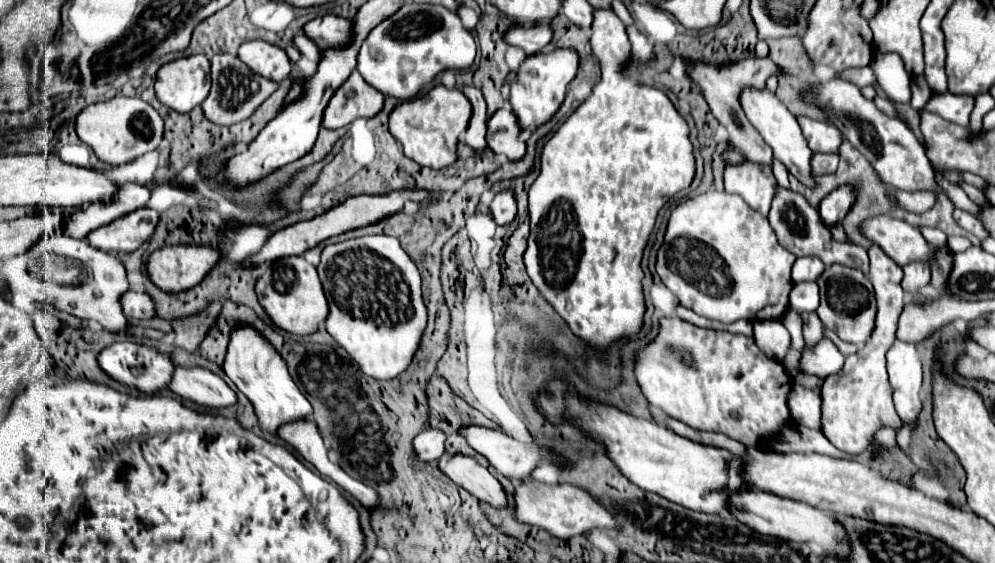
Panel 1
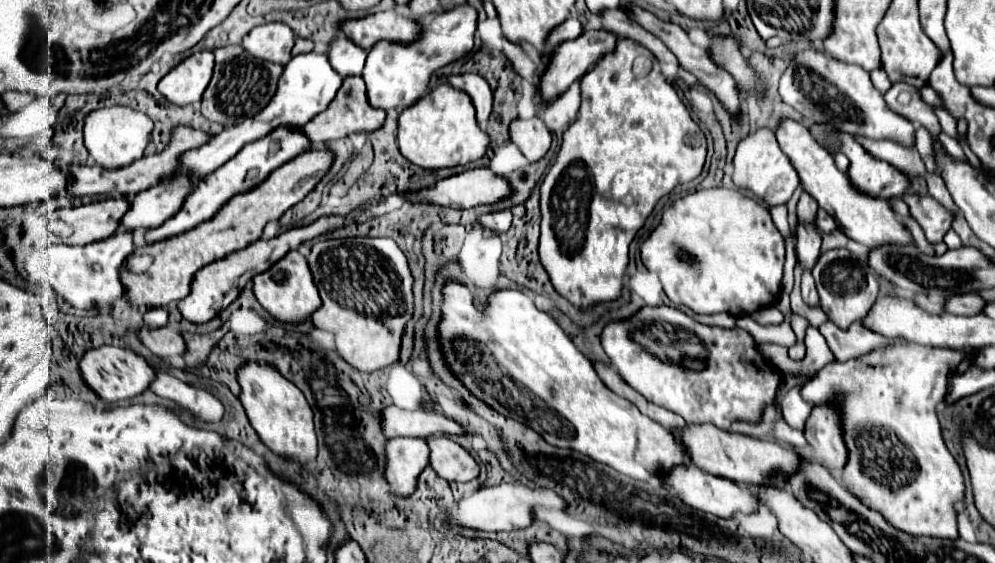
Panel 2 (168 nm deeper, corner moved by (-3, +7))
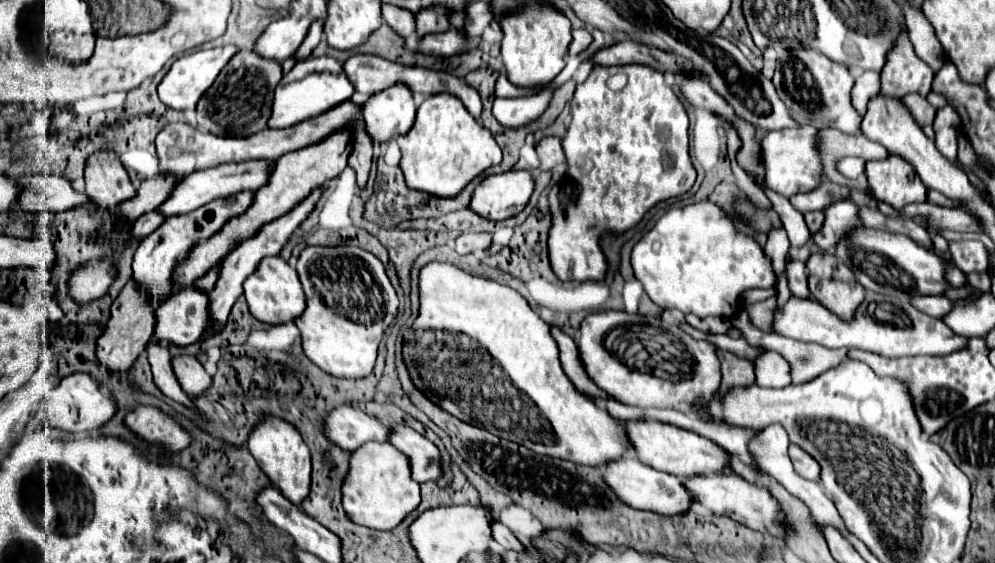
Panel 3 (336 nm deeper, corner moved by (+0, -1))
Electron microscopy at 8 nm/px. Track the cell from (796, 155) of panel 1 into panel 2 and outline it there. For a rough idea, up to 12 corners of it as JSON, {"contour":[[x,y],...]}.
{"contour":[[802,123],[778,143],[846,237],[912,243],[886,199],[862,193]]}

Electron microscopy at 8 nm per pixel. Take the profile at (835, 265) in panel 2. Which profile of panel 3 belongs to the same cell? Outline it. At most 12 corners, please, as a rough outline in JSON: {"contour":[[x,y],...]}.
{"contour":[[831,253],[807,261],[811,295],[843,321],[865,287]]}

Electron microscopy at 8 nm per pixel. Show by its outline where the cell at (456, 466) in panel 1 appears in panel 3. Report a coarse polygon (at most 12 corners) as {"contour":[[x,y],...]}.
{"contour":[[407,425],[393,427],[391,445],[411,459],[417,483],[443,477],[435,443]]}

